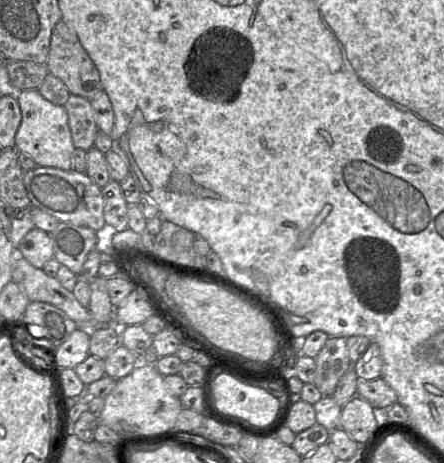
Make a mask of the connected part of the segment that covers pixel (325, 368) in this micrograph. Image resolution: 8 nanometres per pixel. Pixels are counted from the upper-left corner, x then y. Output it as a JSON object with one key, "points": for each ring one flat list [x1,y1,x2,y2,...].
{"points":[[329,337,314,359,317,366,314,384,322,396,332,396,341,377,353,366,346,338]]}

